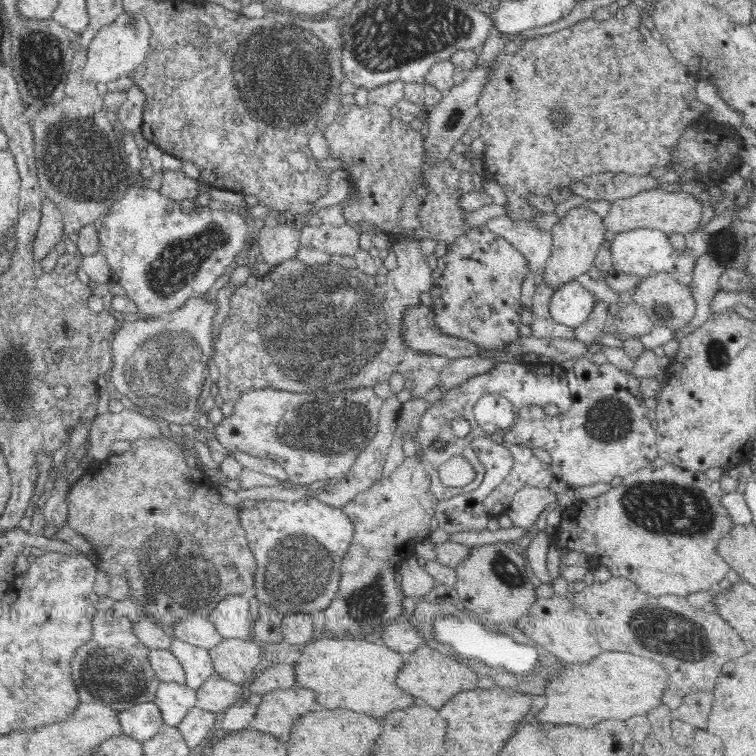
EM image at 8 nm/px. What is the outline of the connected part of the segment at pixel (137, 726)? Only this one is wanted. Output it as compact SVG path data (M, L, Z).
M154 702L134 705L118 713L122 731L120 734L146 741L165 725L160 707Z

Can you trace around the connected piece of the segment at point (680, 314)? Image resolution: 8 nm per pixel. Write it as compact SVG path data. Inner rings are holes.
M652 268L650 276L638 277L640 282L635 287L632 299L633 303L643 308L654 324L651 332L654 330L658 334L664 334L666 336L666 343L668 340L677 339L675 334L684 330L696 313L696 302L692 296L690 286L682 285L672 274L658 271L658 268ZM656 328L662 328L662 330L656 330Z

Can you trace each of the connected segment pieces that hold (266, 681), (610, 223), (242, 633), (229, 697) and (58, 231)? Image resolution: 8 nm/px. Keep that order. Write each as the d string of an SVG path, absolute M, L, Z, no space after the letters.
M276 655L273 667L263 669L262 673L250 685L249 691L264 696L274 689L289 689L295 685L294 665L285 664L279 655Z
M654 189L641 191L632 198L617 200L611 210L603 218L603 223L610 235L629 232L636 229L658 229L668 235L670 233L692 233L700 228L703 206L692 194L685 194L682 190L668 192Z
M248 594L223 597L207 618L224 639L250 639L253 636Z
M214 672L202 687L196 689L196 706L221 715L236 702L240 694L240 686Z
M44 199L41 220L33 245L34 258L38 263L55 250L57 244L64 240L64 221L60 210L48 199Z

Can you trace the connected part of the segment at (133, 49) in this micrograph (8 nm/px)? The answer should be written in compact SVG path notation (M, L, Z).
M122 14L112 22L98 30L87 48L87 61L82 69L86 79L98 81L112 81L120 76L131 76L132 73L146 60L148 48L148 36L138 38L138 30L132 24L131 16Z

